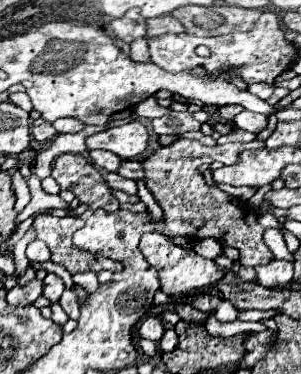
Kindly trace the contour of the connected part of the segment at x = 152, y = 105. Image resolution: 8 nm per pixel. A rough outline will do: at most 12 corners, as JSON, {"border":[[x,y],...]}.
{"border":[[154,96],[133,107],[137,116],[150,119],[172,112]]}

